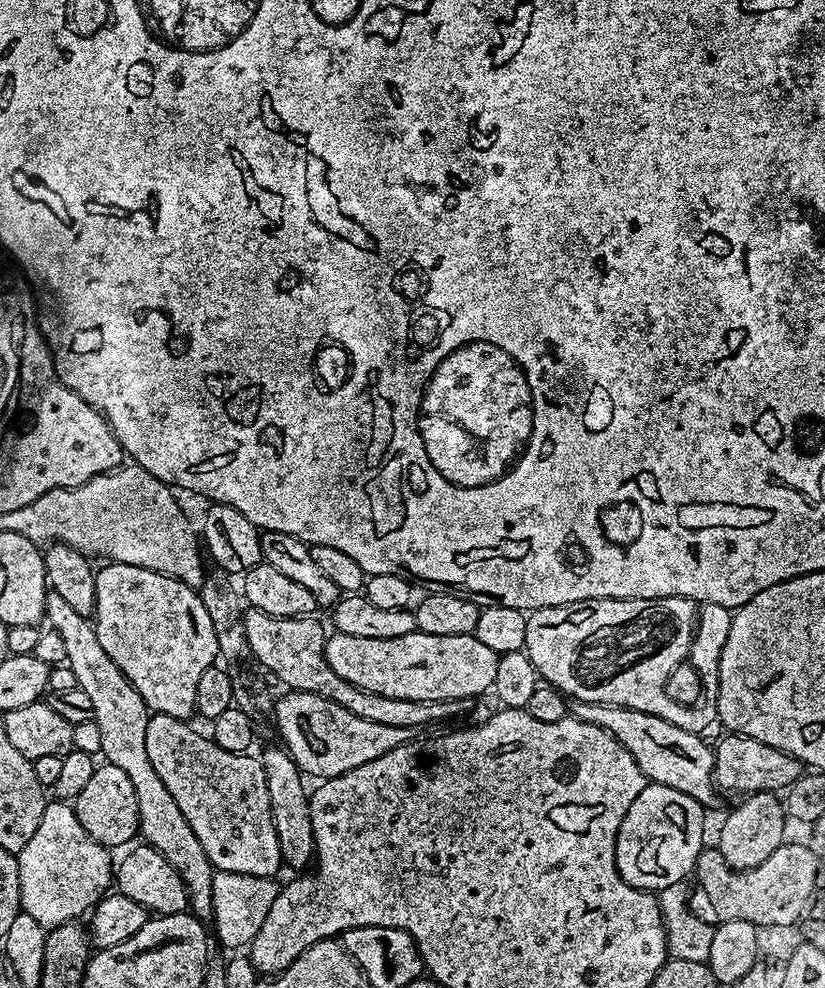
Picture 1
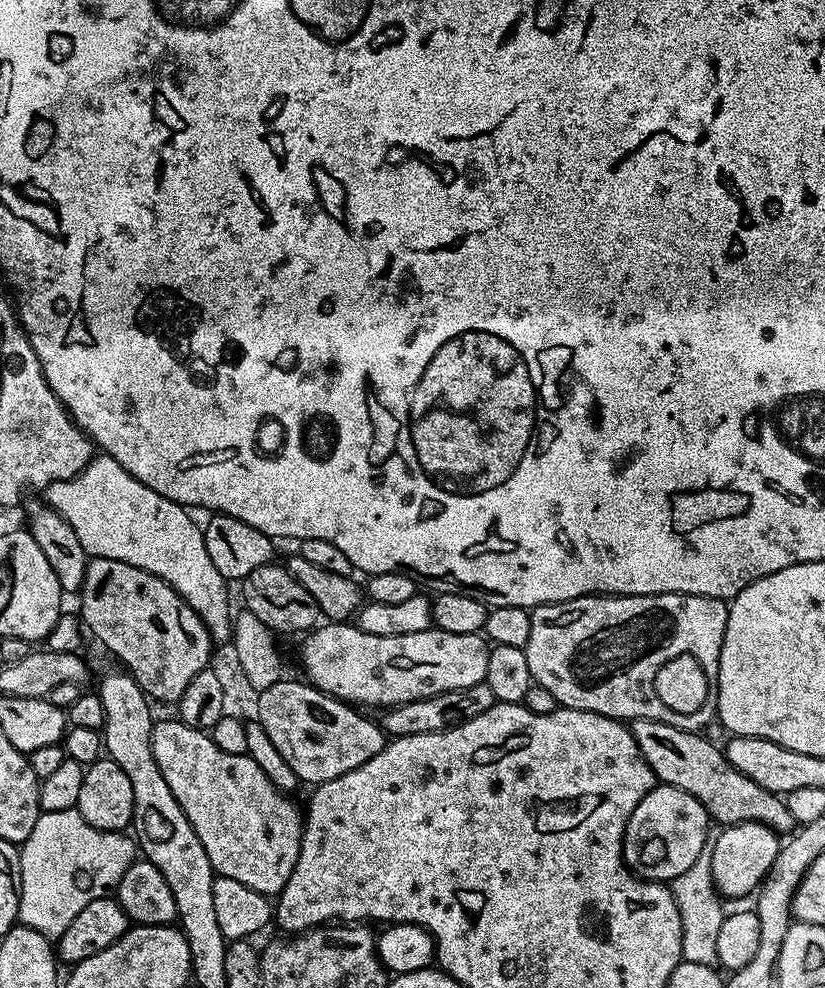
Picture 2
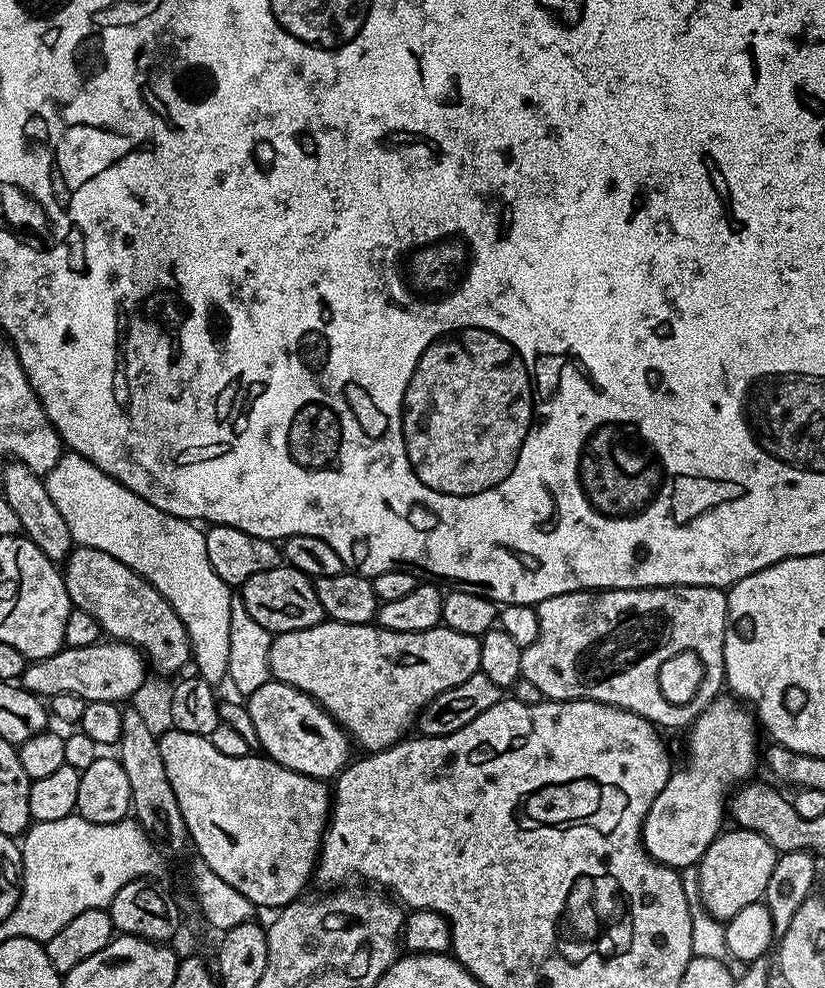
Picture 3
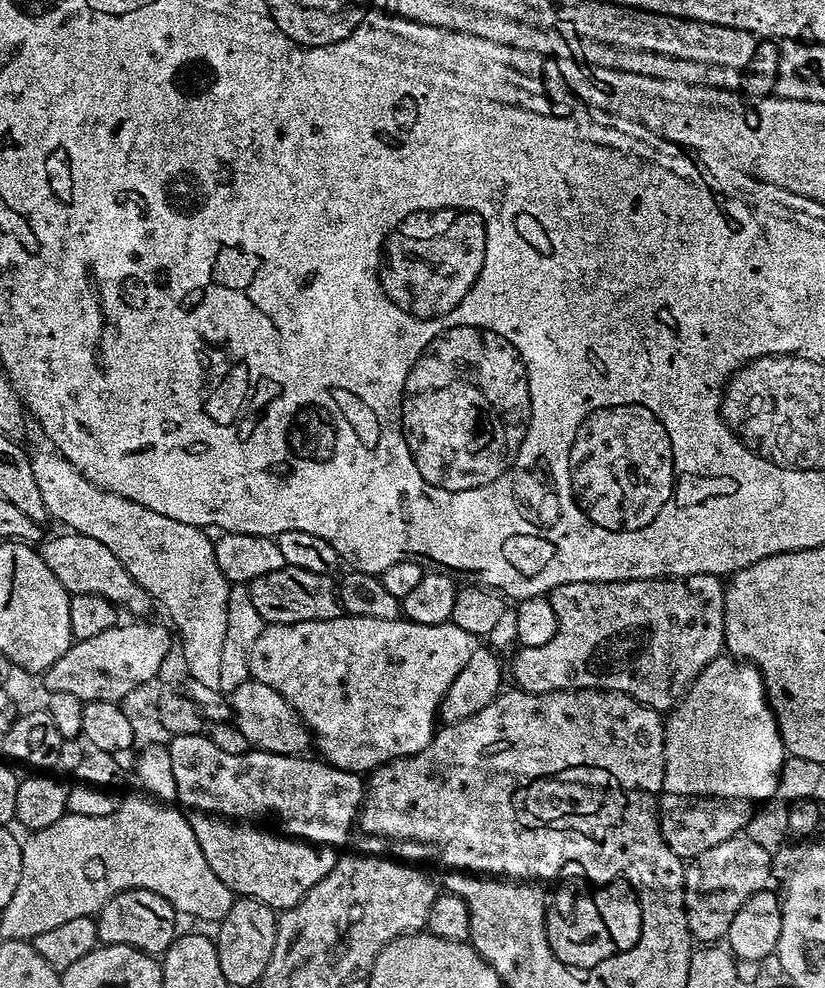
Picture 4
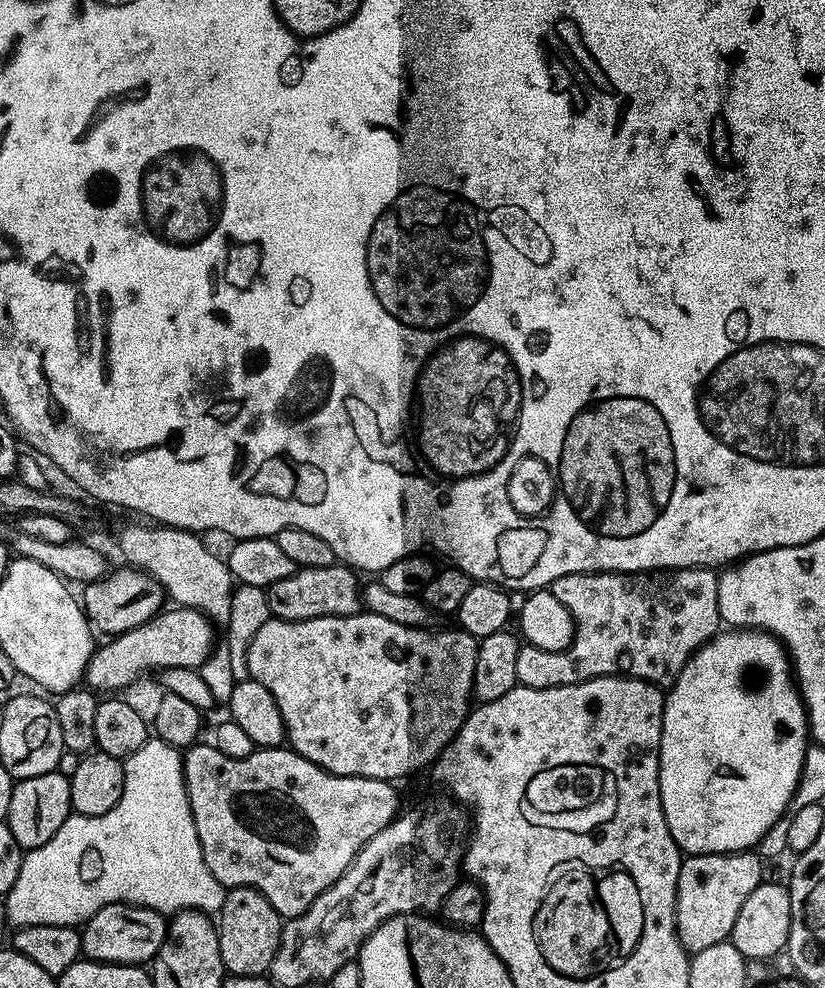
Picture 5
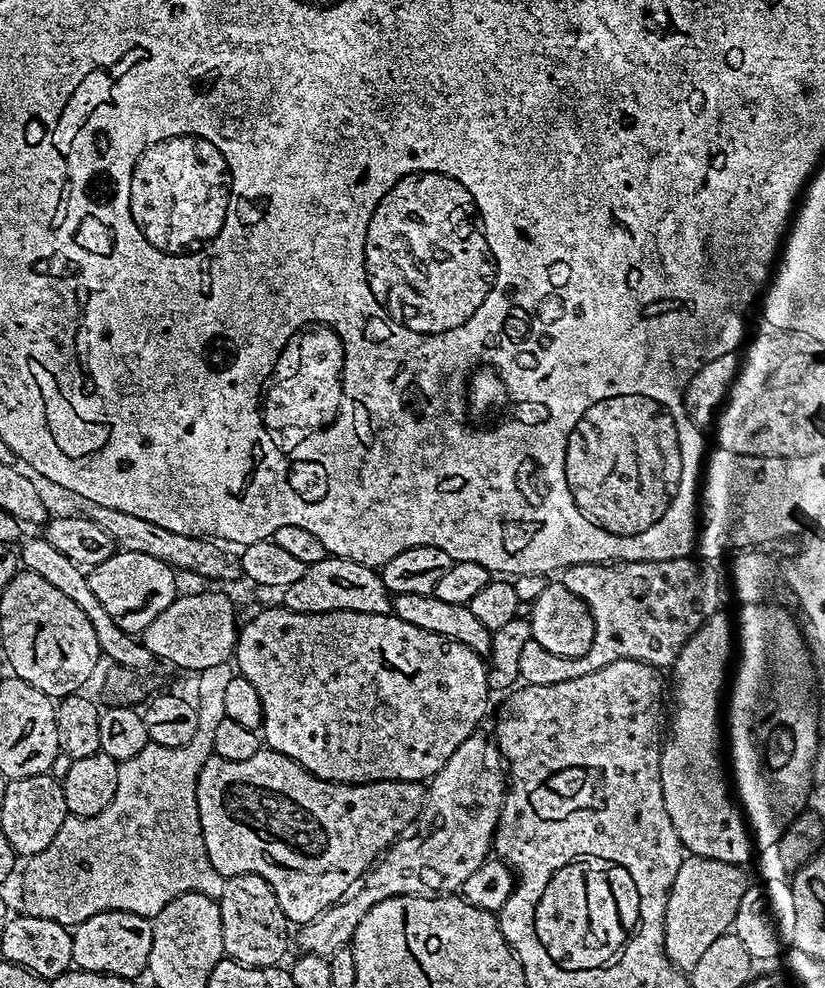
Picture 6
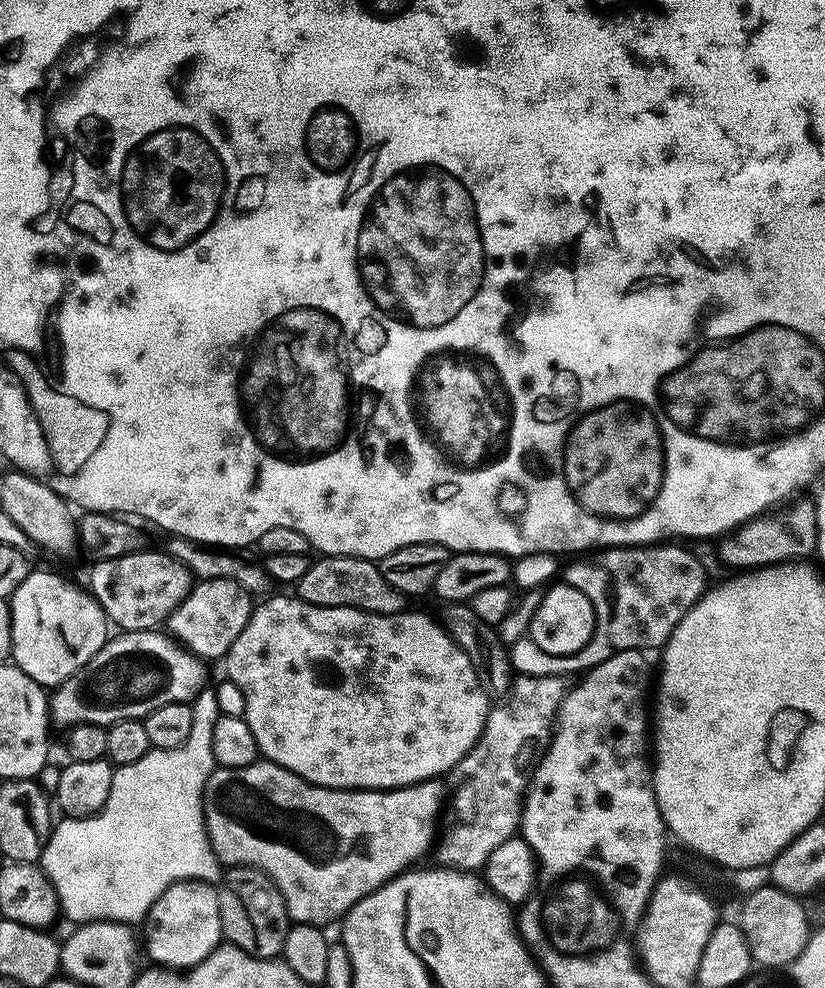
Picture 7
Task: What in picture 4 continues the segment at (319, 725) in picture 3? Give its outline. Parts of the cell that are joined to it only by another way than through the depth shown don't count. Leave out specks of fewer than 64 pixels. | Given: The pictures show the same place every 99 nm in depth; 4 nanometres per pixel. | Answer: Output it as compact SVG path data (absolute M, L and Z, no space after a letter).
M248 679L231 691L230 699L235 726L242 730L242 734L246 734L253 749L283 756L307 753L307 748L310 748L308 725L290 701L278 694L278 690L274 690L274 686L266 686L266 682Z

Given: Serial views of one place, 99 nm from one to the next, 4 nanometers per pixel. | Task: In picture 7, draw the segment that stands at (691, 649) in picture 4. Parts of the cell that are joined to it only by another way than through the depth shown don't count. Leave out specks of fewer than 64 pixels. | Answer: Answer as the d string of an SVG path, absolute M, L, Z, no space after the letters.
M661 542L647 546L605 548L573 559L576 561L563 569L562 580L590 598L596 619L592 640L572 656L546 654L546 650L542 650L531 638L514 642L507 649L513 673L537 678L569 678L589 672L615 652L663 649L678 622L682 622L685 614L704 597L710 584L703 562L678 545L676 542Z

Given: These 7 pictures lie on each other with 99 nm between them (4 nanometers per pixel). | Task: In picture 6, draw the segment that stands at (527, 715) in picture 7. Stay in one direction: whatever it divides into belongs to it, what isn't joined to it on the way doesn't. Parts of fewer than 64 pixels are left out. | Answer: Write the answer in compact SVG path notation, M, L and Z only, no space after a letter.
M477 734L466 738L454 754L430 777L426 784L424 793L424 805L416 816L413 834L401 835L399 840L395 840L392 847L383 853L382 858L377 859L375 865L368 869L364 879L360 881L358 887L347 898L340 900L332 908L321 914L317 920L310 924L299 925L294 940L300 943L301 953L309 952L315 956L332 957L335 952L349 947L352 942L352 935L373 906L391 896L411 896L413 894L452 894L463 886L466 878L482 866L484 860L489 859L494 848L496 839L496 827L500 821L500 811L504 805L504 794L506 791L506 772L502 767L502 757L497 745L490 742L483 734Z

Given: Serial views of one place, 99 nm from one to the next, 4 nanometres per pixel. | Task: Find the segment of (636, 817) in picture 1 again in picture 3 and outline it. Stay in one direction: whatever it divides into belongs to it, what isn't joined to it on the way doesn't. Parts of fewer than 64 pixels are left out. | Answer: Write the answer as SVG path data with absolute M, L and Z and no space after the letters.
M735 698L724 699L713 700L711 706L687 729L688 768L677 767L669 776L662 794L654 798L654 806L650 806L640 831L640 842L648 851L649 858L668 868L681 870L699 865L710 842L714 842L722 830L720 819L723 816L725 819L726 816L726 797L737 787L738 782L747 781L751 777L748 775L755 770L756 760L758 764L758 752L756 756L758 724L753 713Z

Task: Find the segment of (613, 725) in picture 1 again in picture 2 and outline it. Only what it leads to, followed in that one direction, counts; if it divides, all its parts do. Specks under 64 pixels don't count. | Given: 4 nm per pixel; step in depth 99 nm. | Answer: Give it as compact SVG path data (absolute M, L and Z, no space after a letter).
M633 720L630 724L632 737L644 761L652 767L660 784L669 784L686 790L708 812L709 817L722 825L758 822L772 828L778 834L793 831L794 821L790 810L777 793L758 786L754 778L746 778L715 748L704 734L687 732L657 720Z

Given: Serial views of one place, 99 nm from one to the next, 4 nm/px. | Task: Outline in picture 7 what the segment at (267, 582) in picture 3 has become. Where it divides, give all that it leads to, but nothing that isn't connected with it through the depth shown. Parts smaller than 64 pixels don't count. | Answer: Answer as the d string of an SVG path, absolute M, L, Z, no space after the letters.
M326 556L313 559L306 574L294 586L295 595L314 606L327 608L357 608L363 612L373 612L383 616L393 616L405 611L404 593L394 590L386 578L382 578L379 563L363 560L361 556Z

